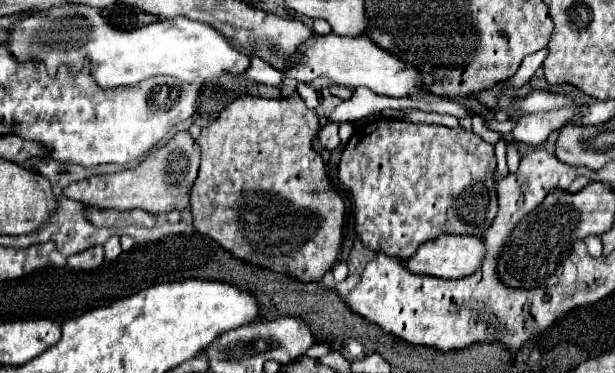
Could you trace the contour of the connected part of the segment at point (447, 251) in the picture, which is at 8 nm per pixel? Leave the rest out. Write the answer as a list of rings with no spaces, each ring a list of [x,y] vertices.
[[[452,235],[452,237],[440,237],[440,241],[428,241],[428,245],[420,245],[416,251],[416,257],[412,261],[404,261],[412,273],[424,273],[424,275],[434,275],[434,277],[444,277],[444,279],[458,279],[470,273],[476,273],[480,269],[482,261],[486,255],[484,239],[482,237],[472,237],[472,235]]]

